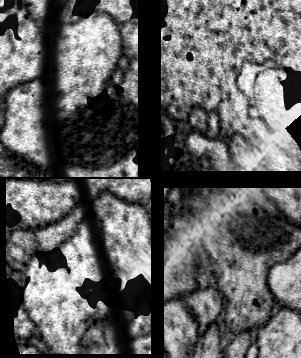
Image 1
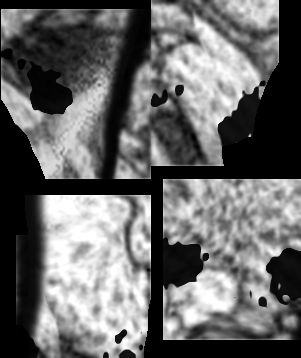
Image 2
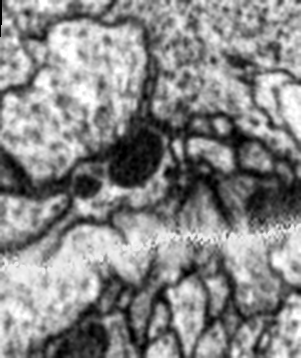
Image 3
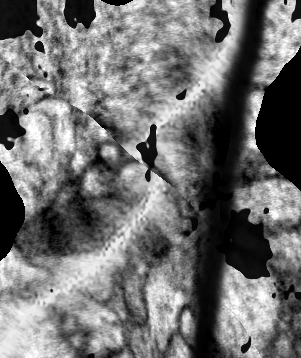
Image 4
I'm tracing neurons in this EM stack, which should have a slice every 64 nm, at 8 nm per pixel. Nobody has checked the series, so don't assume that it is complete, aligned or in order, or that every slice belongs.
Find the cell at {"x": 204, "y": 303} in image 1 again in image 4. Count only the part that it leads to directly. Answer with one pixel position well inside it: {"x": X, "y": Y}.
{"x": 133, "y": 283}

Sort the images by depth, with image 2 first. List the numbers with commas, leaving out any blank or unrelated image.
2, 4, 3, 1

